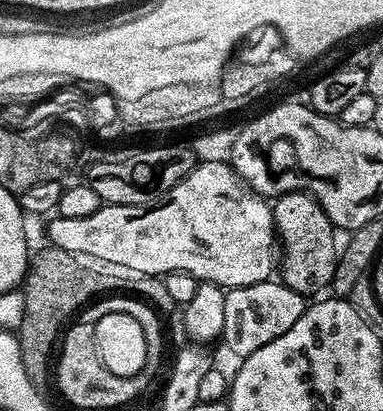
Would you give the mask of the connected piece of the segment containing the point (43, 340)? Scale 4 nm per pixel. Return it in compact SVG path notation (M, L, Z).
M52 245L46 248L46 251L41 251L38 255L36 252L32 256L29 274L25 276L23 292L26 308L23 309L19 330L23 365L27 369L27 377L31 377L31 385L35 385L39 392L44 392L48 383L50 386L51 364L54 362L55 348L62 338L63 328L88 299L105 295L108 291L134 291L165 311L174 310L175 307L171 293L167 293L164 278L139 273L139 269L130 269L127 265L115 265L115 261L103 261L103 257L91 257L91 253L71 253Z

